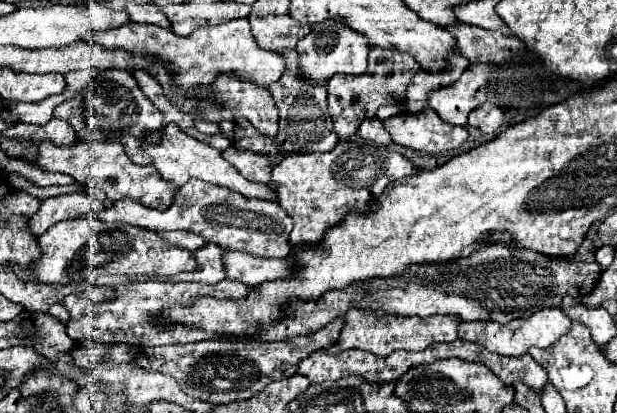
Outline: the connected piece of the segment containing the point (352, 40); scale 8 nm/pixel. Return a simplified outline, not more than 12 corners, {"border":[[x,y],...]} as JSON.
{"border":[[341,19],[311,27],[297,51],[301,75],[360,75],[371,45]]}

